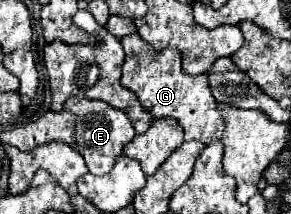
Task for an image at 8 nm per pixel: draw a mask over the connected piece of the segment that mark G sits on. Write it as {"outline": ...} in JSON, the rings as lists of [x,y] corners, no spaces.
{"outline":[[[139,34],[127,36],[127,40],[121,40],[121,44],[125,48],[121,84],[137,94],[139,102],[153,118],[175,118],[185,132],[185,140],[211,144],[225,136],[225,120],[217,110],[217,100],[211,94],[207,74],[191,76],[183,72],[177,48],[171,46],[163,52],[155,52]]]}

